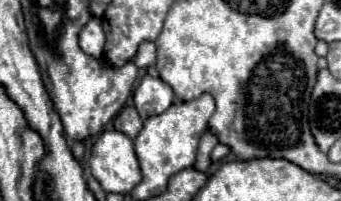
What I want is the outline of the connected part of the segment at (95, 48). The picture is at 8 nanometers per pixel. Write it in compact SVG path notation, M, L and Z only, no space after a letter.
M93 17L93 19L83 27L83 31L79 33L79 45L81 45L81 49L83 49L87 55L91 55L91 57L95 57L95 59L101 59L101 57L103 57L103 47L105 47L105 43L107 43L107 37L105 37L105 31L103 31L103 27L101 27L101 19Z

